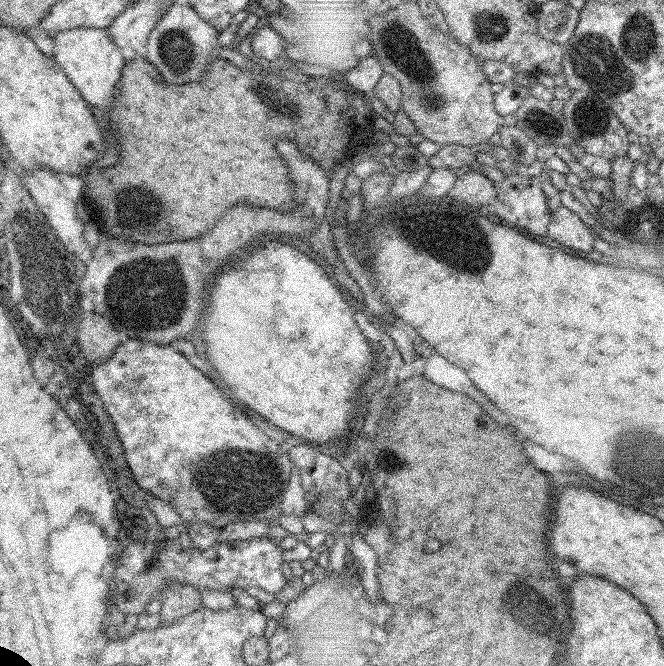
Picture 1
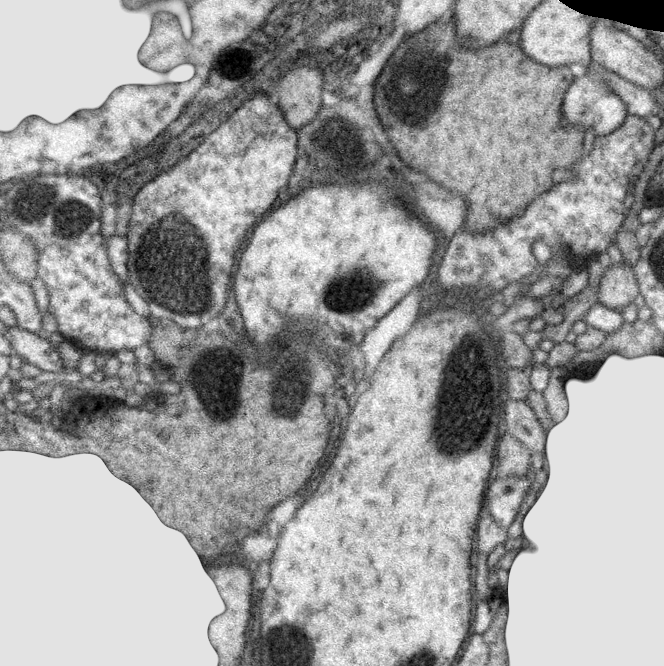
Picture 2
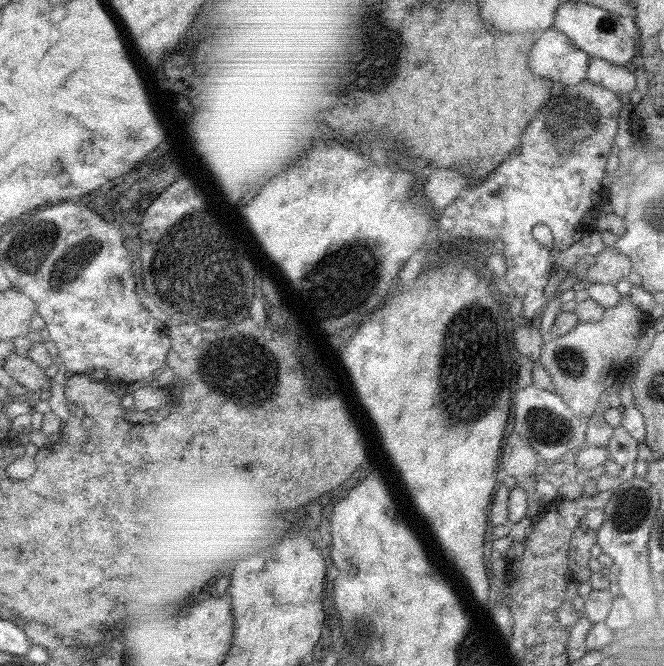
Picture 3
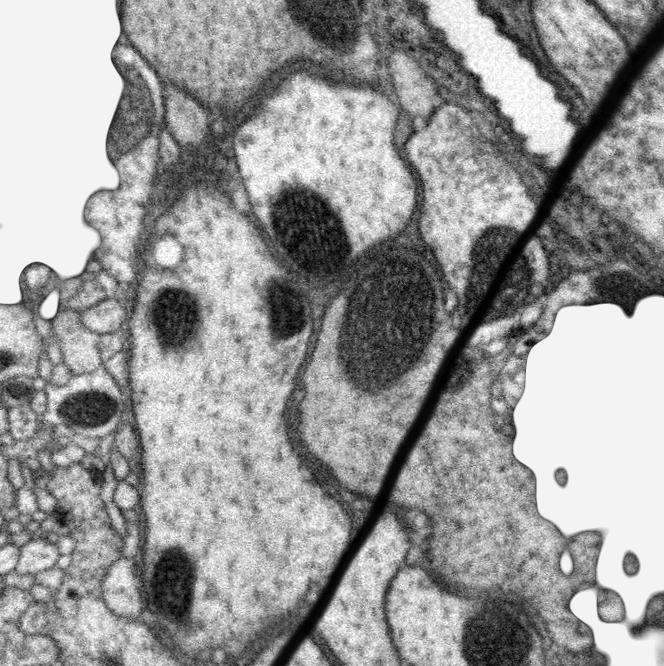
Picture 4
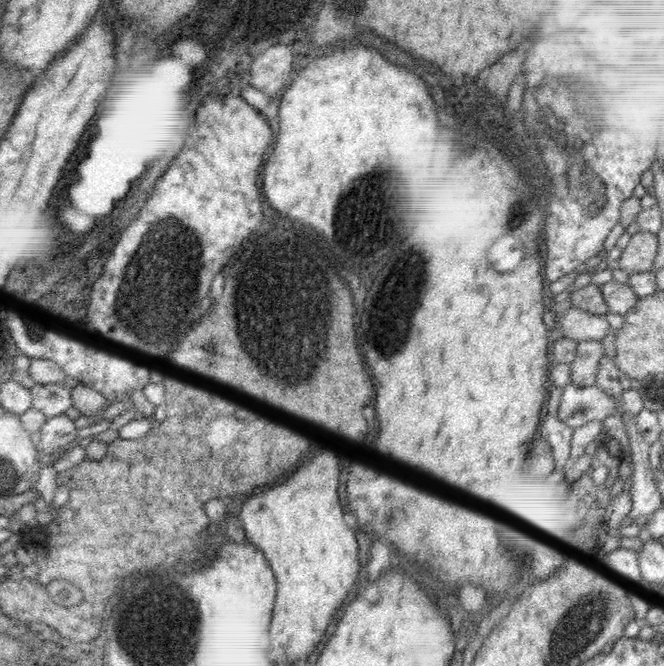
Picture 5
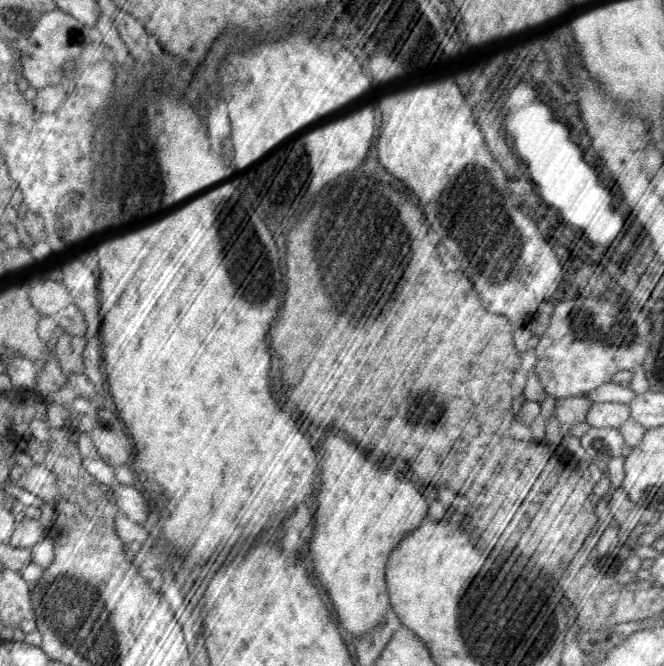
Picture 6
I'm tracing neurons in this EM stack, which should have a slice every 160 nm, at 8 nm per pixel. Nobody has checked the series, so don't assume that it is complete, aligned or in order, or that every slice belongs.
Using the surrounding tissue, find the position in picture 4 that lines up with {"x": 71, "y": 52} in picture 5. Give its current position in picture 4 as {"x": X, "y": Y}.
{"x": 612, "y": 57}

